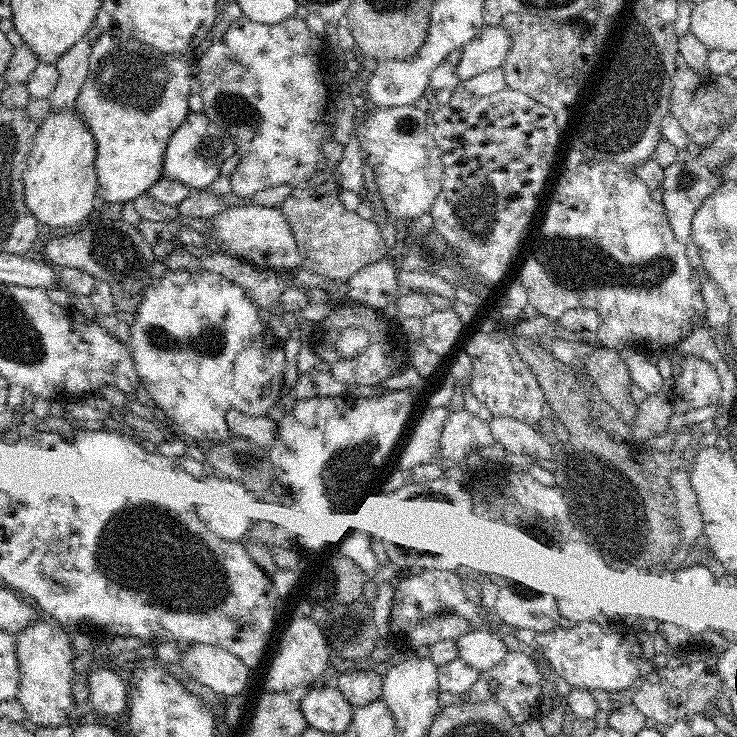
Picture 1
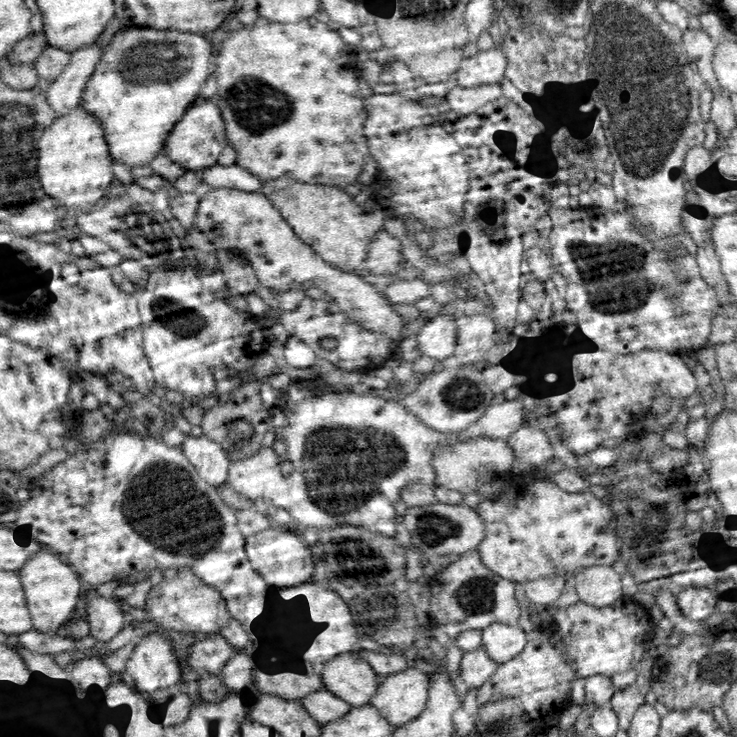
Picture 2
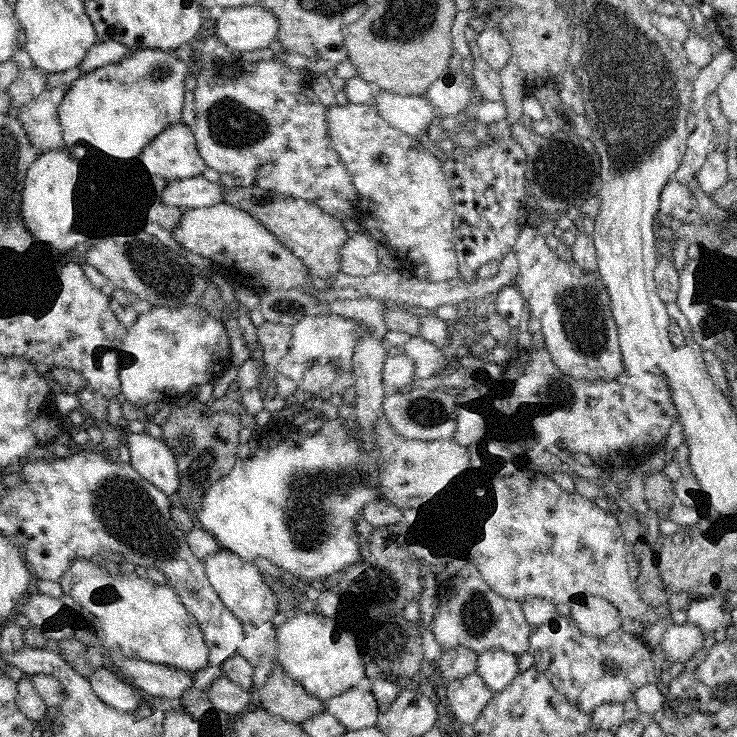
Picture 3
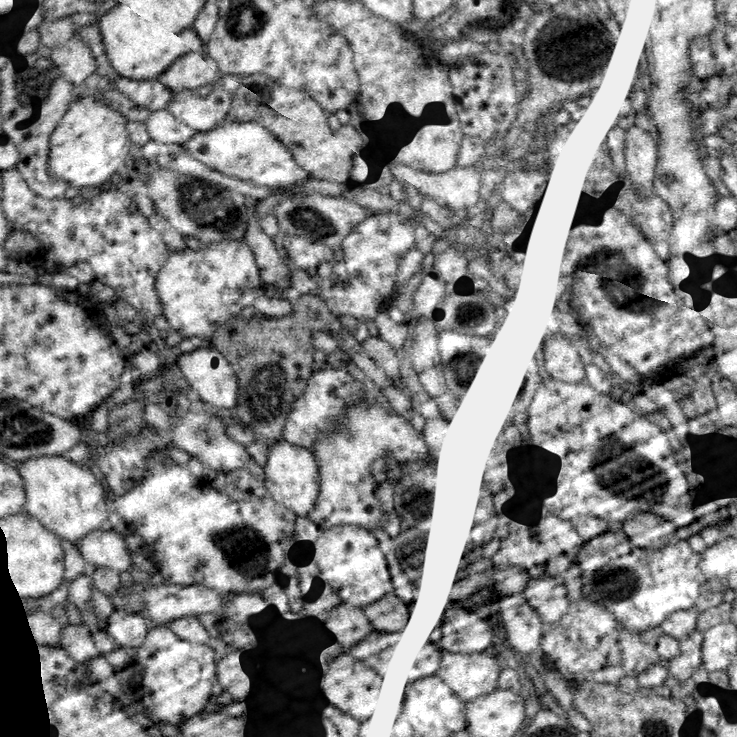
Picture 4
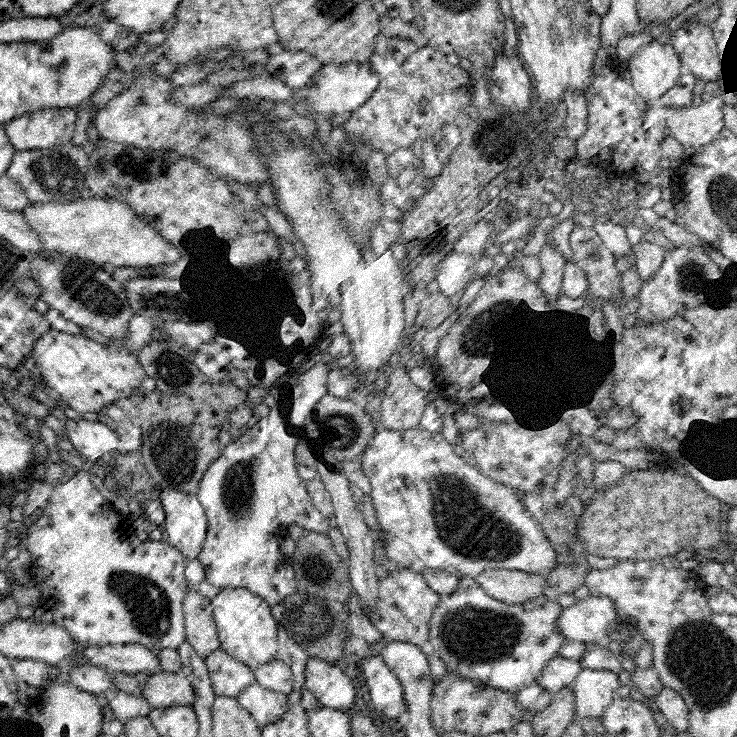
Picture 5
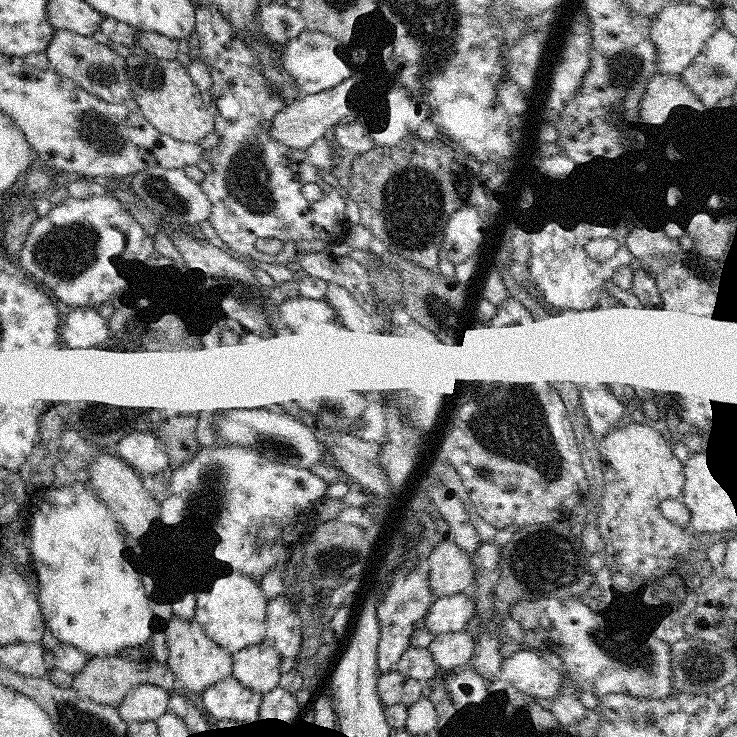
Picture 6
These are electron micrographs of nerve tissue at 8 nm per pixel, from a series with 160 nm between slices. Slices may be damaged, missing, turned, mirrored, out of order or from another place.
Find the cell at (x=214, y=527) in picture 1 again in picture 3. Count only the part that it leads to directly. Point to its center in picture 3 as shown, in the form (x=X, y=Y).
(x=152, y=458)

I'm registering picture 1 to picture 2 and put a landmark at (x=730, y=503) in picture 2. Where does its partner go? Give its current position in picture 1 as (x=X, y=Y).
(x=691, y=493)

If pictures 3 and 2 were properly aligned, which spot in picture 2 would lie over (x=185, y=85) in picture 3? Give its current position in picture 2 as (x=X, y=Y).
(x=203, y=65)

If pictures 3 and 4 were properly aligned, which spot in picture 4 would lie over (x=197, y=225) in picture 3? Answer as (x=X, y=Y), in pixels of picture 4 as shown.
(x=233, y=142)

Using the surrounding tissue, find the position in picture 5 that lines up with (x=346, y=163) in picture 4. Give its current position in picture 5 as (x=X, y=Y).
(x=248, y=252)

